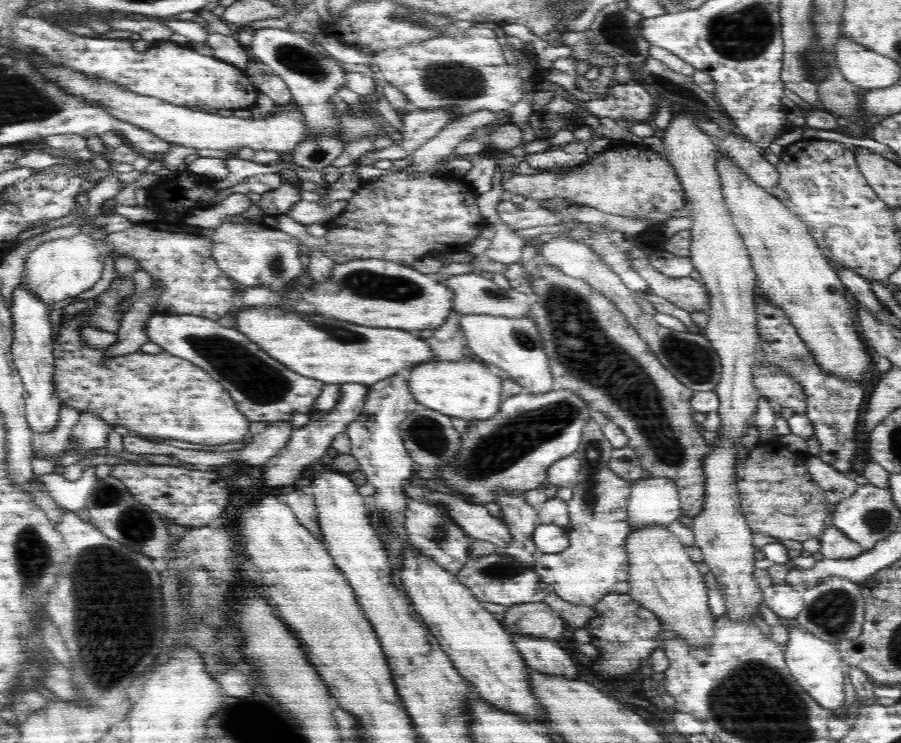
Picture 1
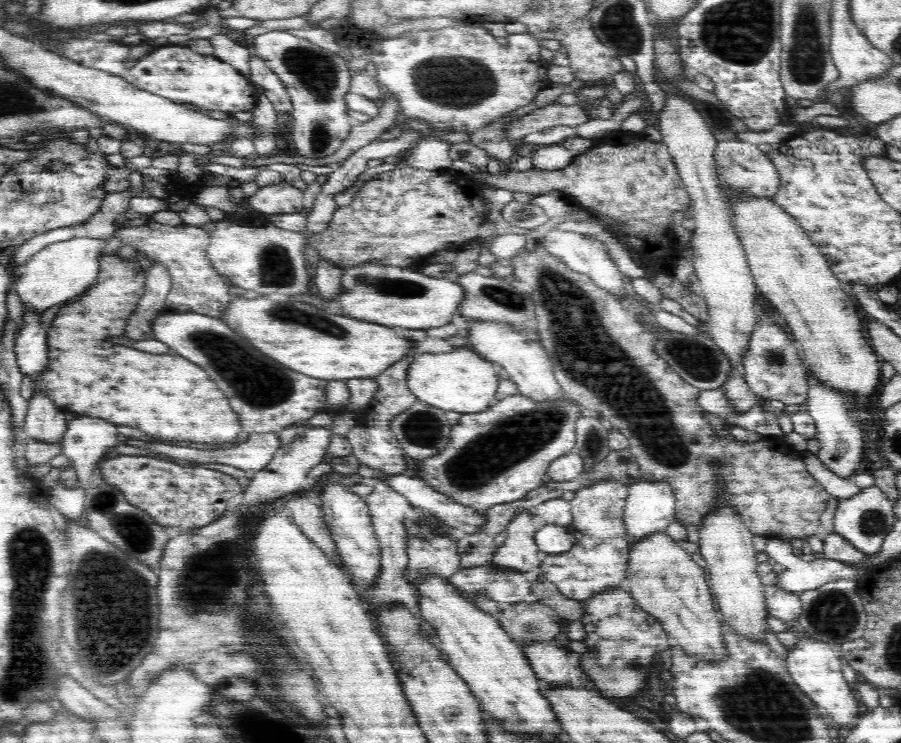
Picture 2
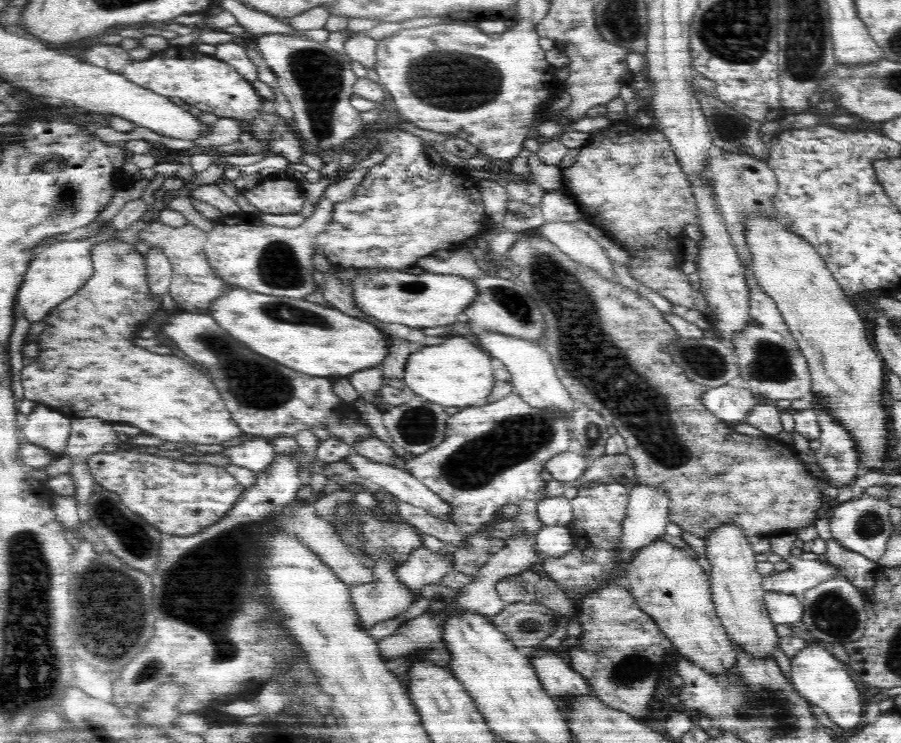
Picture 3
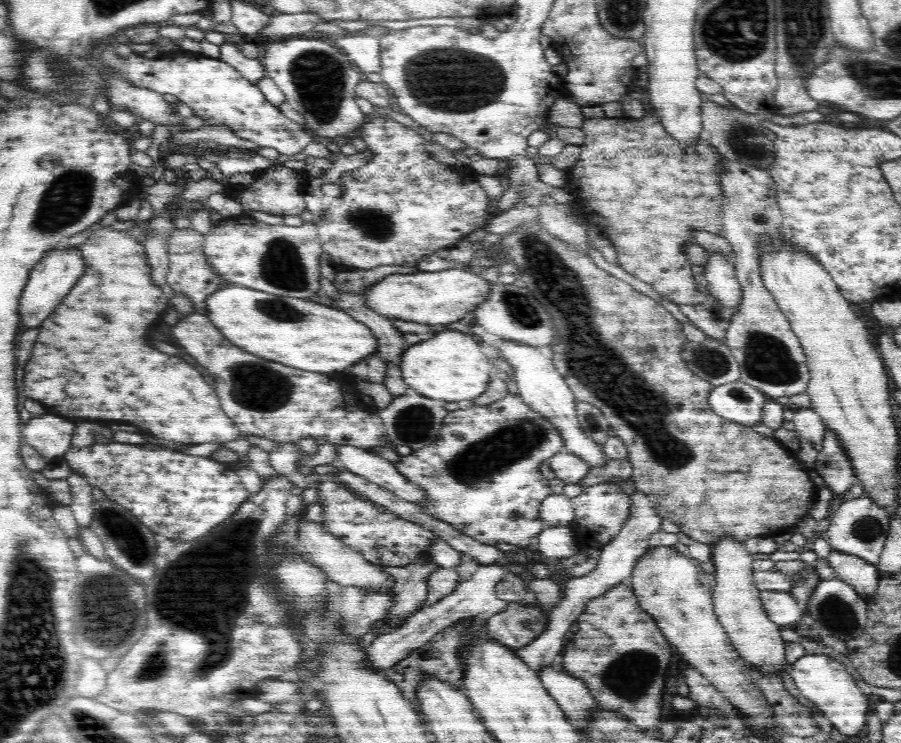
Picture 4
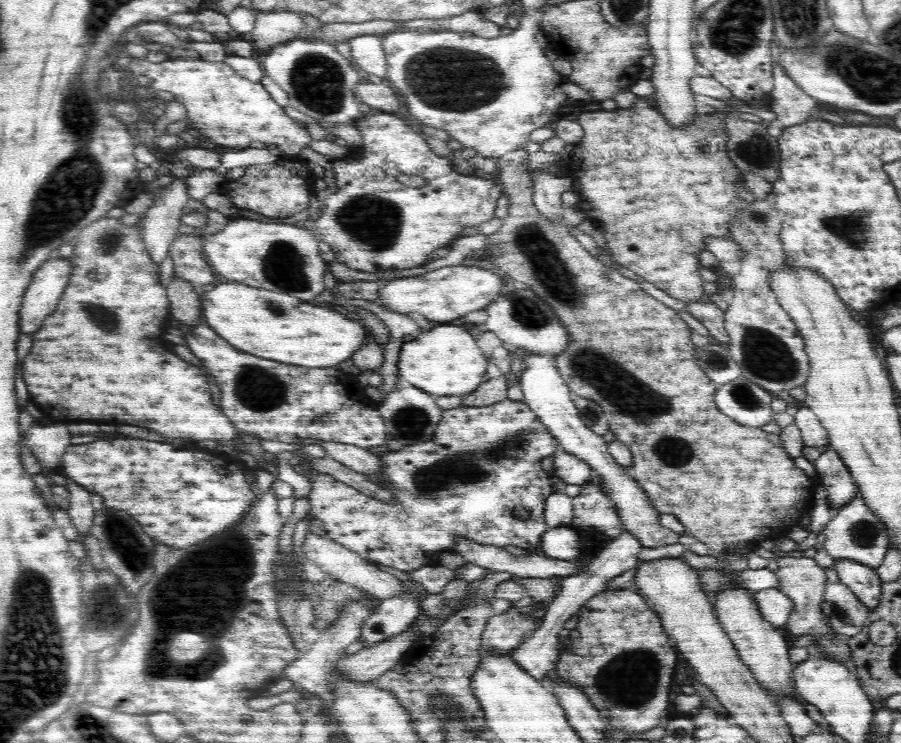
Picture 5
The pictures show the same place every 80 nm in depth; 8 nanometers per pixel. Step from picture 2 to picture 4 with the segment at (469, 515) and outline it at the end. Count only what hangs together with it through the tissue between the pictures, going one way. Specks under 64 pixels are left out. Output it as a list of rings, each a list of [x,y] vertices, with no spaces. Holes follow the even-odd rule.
[[[337,445],[336,456],[337,467],[374,482],[404,501],[420,505],[427,498],[425,491],[400,474],[394,463],[384,460],[377,454],[356,446]]]

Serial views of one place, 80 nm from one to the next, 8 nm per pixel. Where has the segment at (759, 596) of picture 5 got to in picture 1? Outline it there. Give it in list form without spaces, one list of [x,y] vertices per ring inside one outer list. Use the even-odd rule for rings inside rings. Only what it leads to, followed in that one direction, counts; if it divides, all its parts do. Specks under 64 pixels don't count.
[[[773,583],[764,588],[764,603],[772,609],[778,617],[796,618],[805,608],[802,590],[788,585],[788,583]]]

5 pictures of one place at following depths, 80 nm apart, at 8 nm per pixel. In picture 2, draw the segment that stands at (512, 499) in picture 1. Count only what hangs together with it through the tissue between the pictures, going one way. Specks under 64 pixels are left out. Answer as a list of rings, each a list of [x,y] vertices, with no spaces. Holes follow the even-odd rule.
[[[520,509],[510,524],[507,524],[504,533],[507,538],[502,546],[497,547],[494,556],[490,560],[494,570],[510,569],[515,571],[536,571],[536,568],[542,561],[541,550],[537,547],[535,541],[536,526],[532,519],[534,514],[532,511]]]

